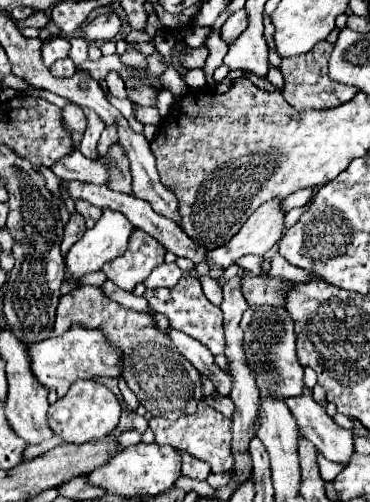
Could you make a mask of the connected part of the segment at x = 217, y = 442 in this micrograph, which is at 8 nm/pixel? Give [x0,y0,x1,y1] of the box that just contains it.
[150,399,234,473]

